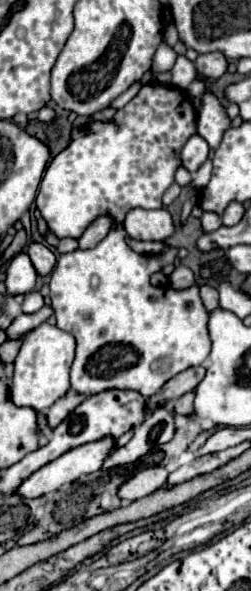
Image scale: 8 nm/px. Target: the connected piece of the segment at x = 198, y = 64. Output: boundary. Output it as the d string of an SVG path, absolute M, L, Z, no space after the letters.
M209 52L209 54L199 54L195 60L195 68L199 74L217 80L227 72L227 58L221 52Z

